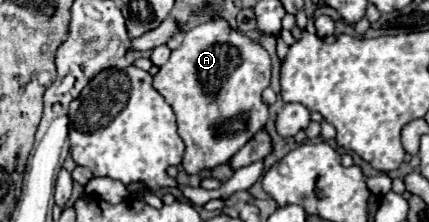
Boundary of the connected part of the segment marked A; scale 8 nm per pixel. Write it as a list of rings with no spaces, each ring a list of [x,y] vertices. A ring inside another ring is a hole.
[[[212,18],[212,20],[200,24],[200,26],[188,30],[188,32],[184,34],[182,46],[180,46],[178,50],[174,50],[172,56],[170,56],[170,60],[158,70],[158,74],[156,74],[154,80],[152,80],[152,86],[164,96],[164,100],[172,106],[172,110],[174,110],[174,114],[176,114],[176,118],[178,118],[178,134],[180,134],[180,138],[182,138],[184,144],[186,144],[182,166],[184,166],[184,170],[186,170],[188,174],[196,174],[196,172],[200,172],[200,170],[212,170],[212,168],[216,168],[216,166],[226,164],[226,162],[266,124],[266,120],[268,120],[268,104],[262,100],[262,92],[270,86],[270,76],[272,76],[272,60],[270,60],[270,54],[262,48],[260,42],[256,42],[256,40],[248,38],[246,34],[242,34],[242,32],[238,32],[238,30],[234,30],[234,28],[230,28],[230,24],[228,24],[224,18]]]

